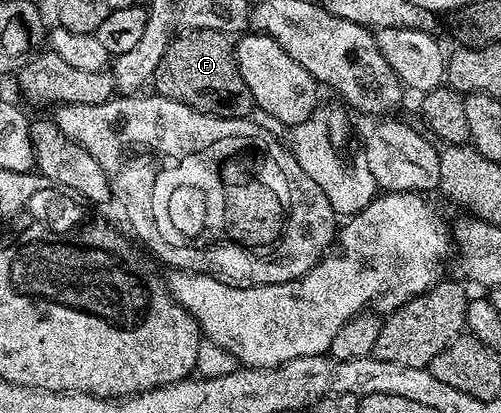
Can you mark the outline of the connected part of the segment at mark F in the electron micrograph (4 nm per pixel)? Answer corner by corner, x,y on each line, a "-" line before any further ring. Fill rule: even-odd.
206,28
185,30
180,34
172,37
159,66
155,66
152,91
156,95
183,102
207,116
221,116
224,120
248,117
255,105
251,90
247,90
247,82
243,82
243,74
239,74
237,69
237,57
230,37

